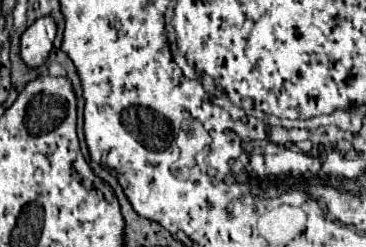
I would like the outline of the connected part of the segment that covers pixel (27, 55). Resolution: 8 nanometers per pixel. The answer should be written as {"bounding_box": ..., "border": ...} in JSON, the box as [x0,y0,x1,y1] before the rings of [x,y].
{"bounding_box":[21,16,57,68],"border":[[[43,16],[39,20],[35,20],[35,24],[31,24],[23,36],[21,36],[21,58],[25,60],[27,66],[37,68],[41,66],[51,48],[53,48],[53,40],[57,34],[57,24],[51,16]]]}

